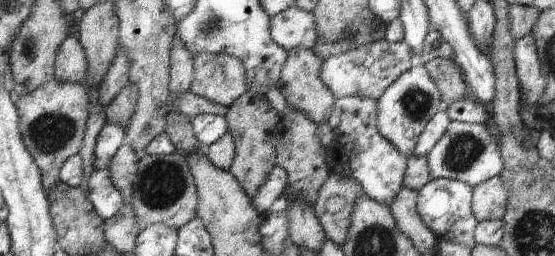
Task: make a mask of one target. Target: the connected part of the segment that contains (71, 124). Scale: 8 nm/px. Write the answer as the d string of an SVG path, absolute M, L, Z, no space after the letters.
M53 80L21 96L16 102L18 128L27 151L41 172L45 193L60 181L60 169L69 156L82 148L90 113L90 97L83 83Z

